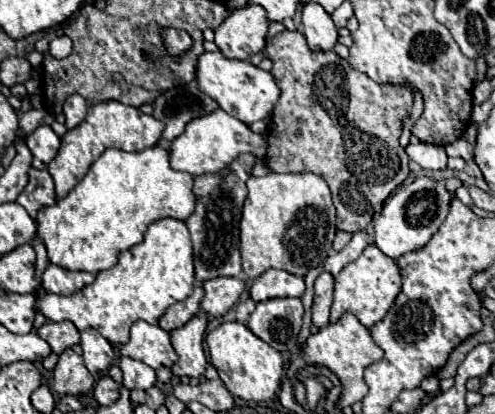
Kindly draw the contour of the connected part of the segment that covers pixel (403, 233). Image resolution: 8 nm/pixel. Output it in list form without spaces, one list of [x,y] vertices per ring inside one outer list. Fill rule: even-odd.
[[[429,177],[415,179],[411,185],[401,185],[393,195],[389,195],[375,221],[375,245],[395,261],[405,253],[425,247],[447,217],[451,197],[453,195],[447,193],[443,181],[433,181]]]

